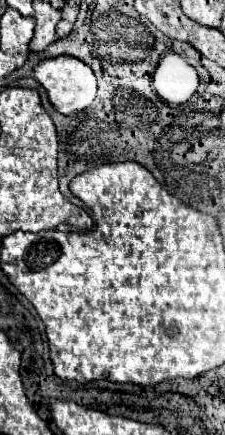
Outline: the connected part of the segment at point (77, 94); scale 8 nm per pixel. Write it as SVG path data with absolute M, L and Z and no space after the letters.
M51 57L51 59L43 59L35 65L33 69L33 77L47 89L49 93L49 101L53 103L53 107L63 113L63 115L75 115L83 109L87 109L97 93L97 79L95 73L91 71L89 65L85 65L83 61L75 59L75 57Z

